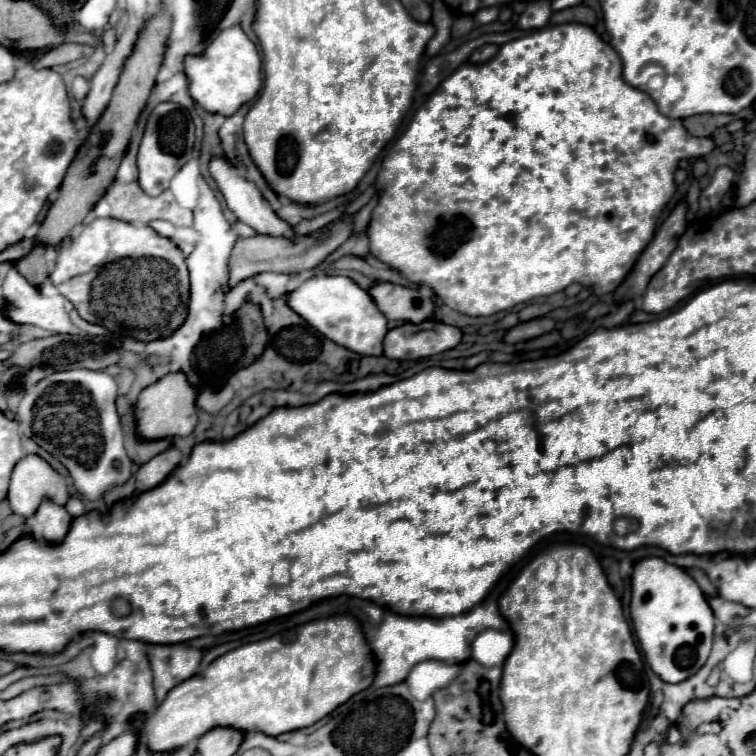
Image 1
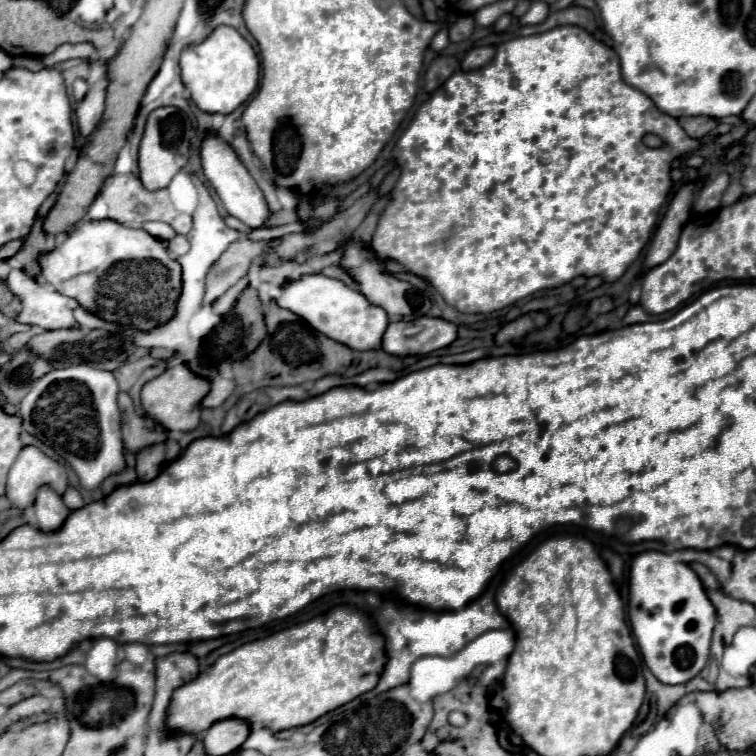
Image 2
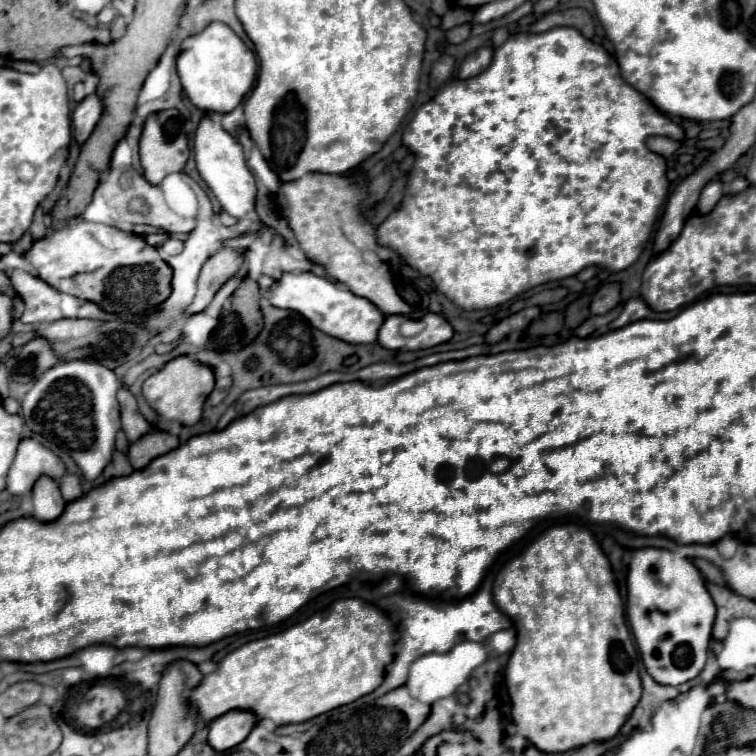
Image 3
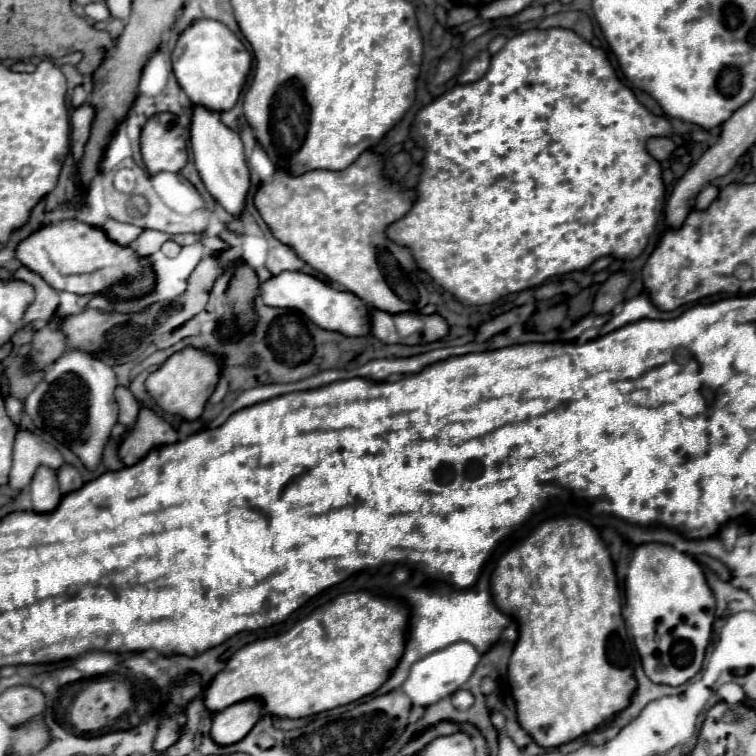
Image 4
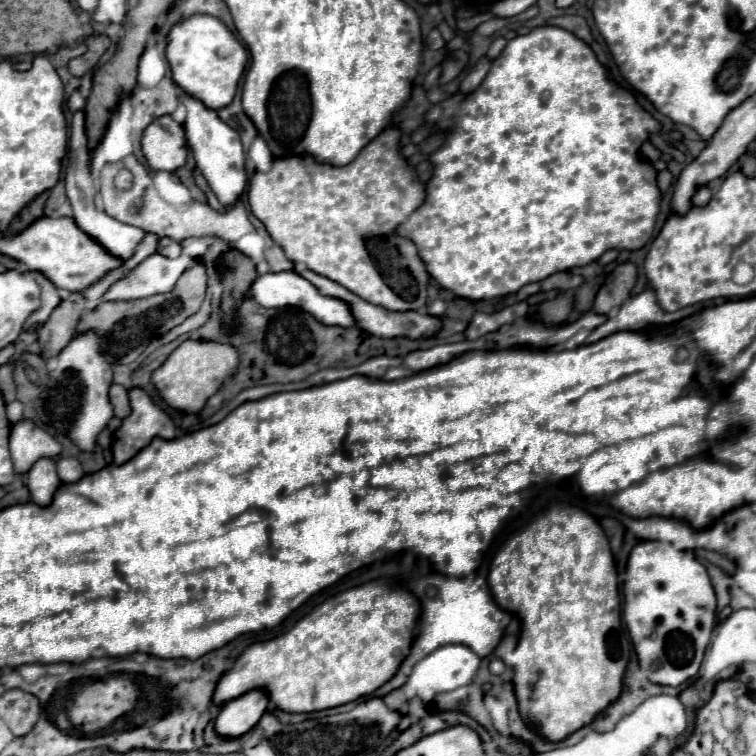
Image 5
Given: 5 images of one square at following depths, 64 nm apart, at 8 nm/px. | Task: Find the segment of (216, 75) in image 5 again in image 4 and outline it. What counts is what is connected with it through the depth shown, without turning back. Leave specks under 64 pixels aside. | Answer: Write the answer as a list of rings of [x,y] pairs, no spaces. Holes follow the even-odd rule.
[[[198,20],[180,34],[172,62],[178,84],[196,106],[204,106],[206,110],[214,112],[226,112],[232,110],[240,98],[252,68],[252,54],[222,22]]]

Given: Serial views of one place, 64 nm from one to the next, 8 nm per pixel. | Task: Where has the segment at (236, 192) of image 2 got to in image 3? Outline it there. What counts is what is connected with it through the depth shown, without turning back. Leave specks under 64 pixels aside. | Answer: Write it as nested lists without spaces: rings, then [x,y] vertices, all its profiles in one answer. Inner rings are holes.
[[[204,116],[194,138],[194,150],[196,150],[196,166],[208,188],[214,192],[222,208],[234,216],[234,218],[244,218],[246,214],[254,212],[256,208],[256,180],[252,172],[246,166],[242,146],[236,142],[232,134],[228,134],[220,124],[216,124],[210,116]]]

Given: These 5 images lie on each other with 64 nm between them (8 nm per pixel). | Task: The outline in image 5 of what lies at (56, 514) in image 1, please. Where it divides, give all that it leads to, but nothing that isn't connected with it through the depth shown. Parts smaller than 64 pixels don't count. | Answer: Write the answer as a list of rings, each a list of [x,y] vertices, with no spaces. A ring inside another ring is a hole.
[[[48,458],[38,460],[26,474],[26,486],[36,506],[50,506],[54,492],[60,486],[60,478],[56,474],[56,462]]]

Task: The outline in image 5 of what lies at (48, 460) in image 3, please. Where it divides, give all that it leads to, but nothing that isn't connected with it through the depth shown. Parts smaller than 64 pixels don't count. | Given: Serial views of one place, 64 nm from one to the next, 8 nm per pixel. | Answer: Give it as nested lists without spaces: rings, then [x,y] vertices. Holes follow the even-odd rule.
[[[30,420],[16,424],[14,432],[10,434],[10,454],[18,476],[24,476],[40,458],[58,460],[60,452],[62,446],[44,430],[36,428]]]

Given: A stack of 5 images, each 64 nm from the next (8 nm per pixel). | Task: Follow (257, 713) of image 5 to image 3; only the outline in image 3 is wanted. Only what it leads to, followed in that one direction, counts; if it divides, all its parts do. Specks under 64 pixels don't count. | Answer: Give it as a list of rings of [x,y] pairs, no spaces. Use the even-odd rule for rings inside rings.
[[[232,710],[210,722],[208,744],[216,752],[228,752],[246,740],[246,736],[254,728],[254,724],[256,724],[256,716],[252,712]]]

